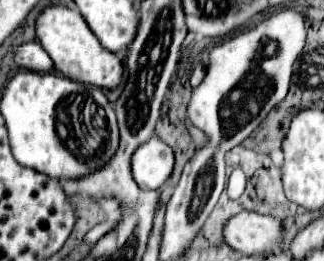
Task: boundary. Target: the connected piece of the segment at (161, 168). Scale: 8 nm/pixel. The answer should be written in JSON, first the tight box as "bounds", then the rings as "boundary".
{"bounds":[133,136,173,190],"boundary":[[[153,136],[133,154],[133,178],[143,190],[159,190],[173,174],[173,150]]]}

